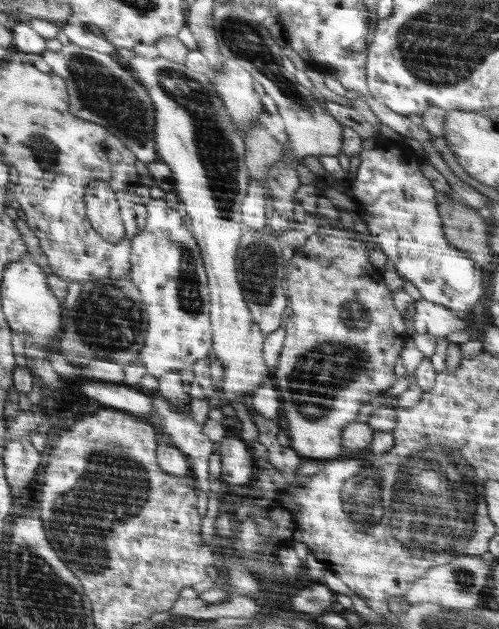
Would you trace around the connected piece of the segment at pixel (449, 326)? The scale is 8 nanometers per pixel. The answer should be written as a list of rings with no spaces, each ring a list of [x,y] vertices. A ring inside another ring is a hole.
[[[420,298],[414,302],[415,334],[429,334],[434,337],[445,337],[451,332],[464,332],[470,329],[470,321],[460,320],[453,310]]]

